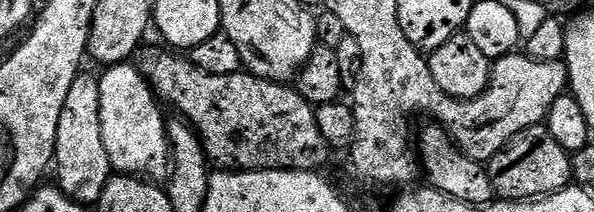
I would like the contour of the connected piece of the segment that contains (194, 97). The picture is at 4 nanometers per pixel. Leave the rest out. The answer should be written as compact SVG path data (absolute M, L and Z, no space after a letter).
M147 46L141 52L140 70L159 100L163 104L171 103L178 110L175 112L202 138L206 158L215 168L315 173L323 170L321 167L329 161L332 149L324 141L320 125L316 125L314 104L299 95L293 86L258 79L249 73L216 77L196 69L189 58L157 46Z

